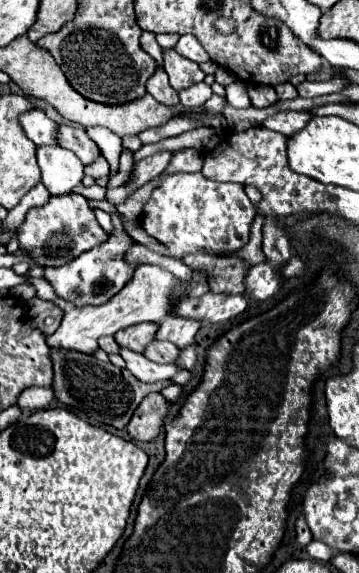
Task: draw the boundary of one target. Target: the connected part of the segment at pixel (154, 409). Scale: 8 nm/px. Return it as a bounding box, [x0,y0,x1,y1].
[126,393,170,441]

